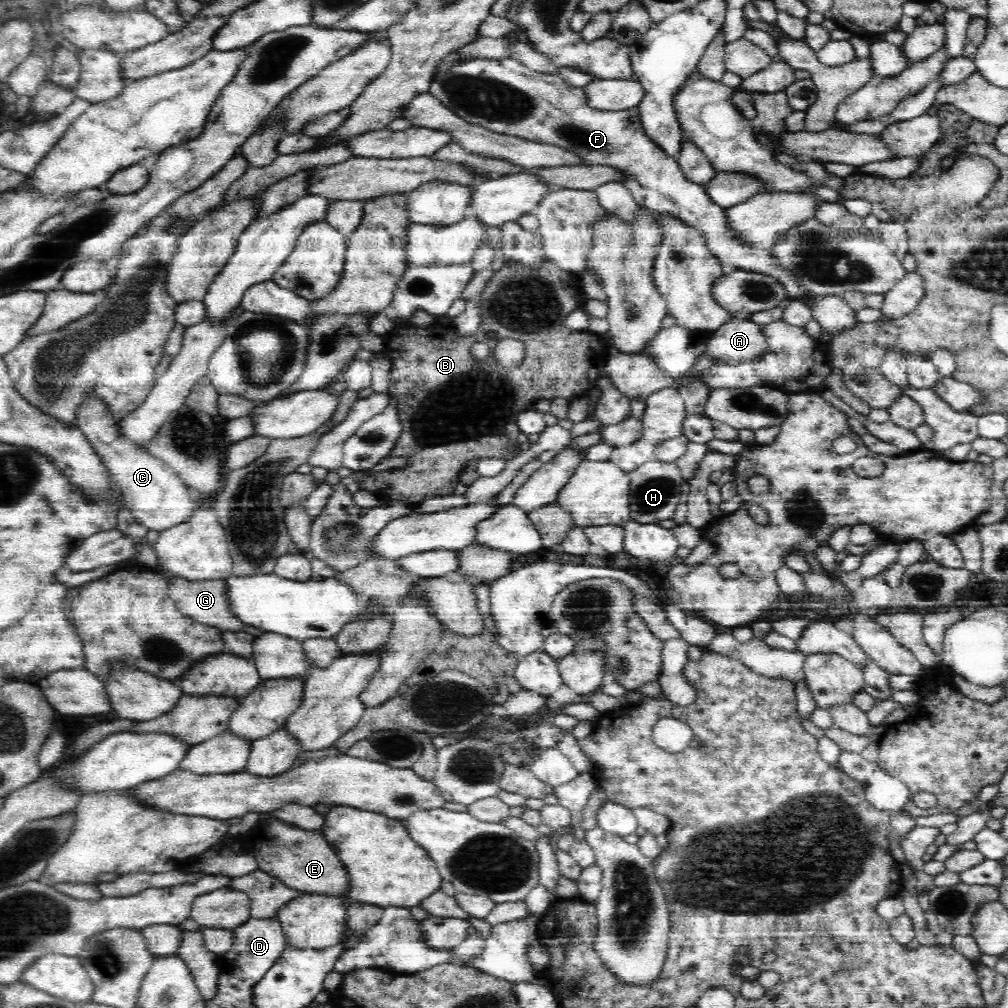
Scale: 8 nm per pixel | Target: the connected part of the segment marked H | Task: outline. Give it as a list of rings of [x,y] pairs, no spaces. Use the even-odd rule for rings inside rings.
[[[660,460],[646,462],[643,466],[636,470],[629,471],[629,507],[632,521],[652,524],[658,523],[660,520],[670,520],[676,510],[676,505],[680,503],[682,488],[686,485],[681,470],[676,463],[662,463]]]

